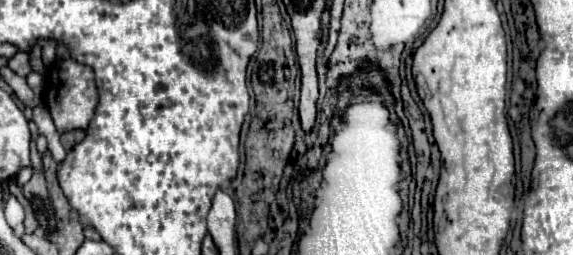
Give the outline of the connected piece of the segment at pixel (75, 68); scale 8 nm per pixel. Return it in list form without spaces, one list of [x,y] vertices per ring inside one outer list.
[[[56,58],[56,62],[46,70],[42,104],[48,108],[60,134],[70,130],[86,130],[98,106],[98,88],[94,82],[92,68],[72,58]]]

